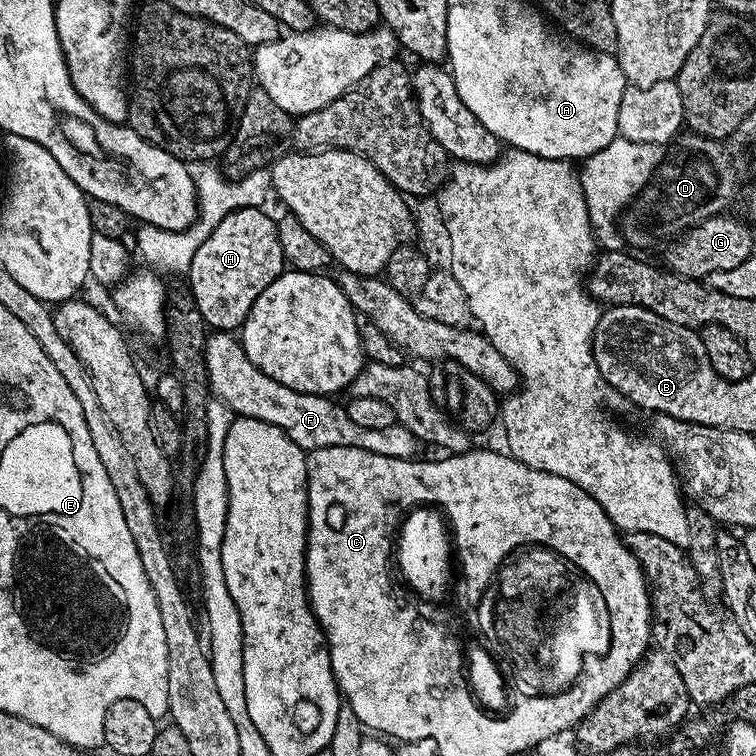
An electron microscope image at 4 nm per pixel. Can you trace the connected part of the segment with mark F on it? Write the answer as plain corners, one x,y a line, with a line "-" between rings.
213,331
204,346
204,363
208,368
208,387
211,395
220,400
229,412
237,417
249,416
278,426
305,454
330,446
346,446
358,450
370,450
370,454
382,454
386,458
413,459
417,455
418,441
406,426
395,424
382,430
369,430
357,426
350,419
343,403
318,394
306,394
274,382
270,374
262,374
246,354
243,343
233,333

